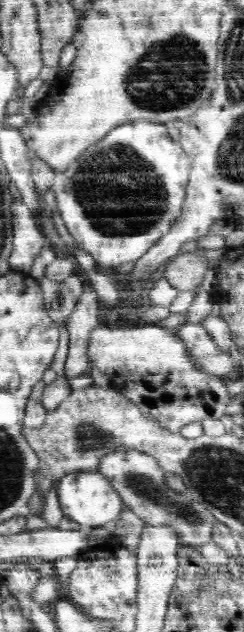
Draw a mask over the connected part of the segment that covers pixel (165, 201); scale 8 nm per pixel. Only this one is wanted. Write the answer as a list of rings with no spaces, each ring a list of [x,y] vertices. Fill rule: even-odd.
[[[146,120],[122,123],[108,131],[99,143],[88,147],[66,171],[57,172],[51,189],[55,193],[60,215],[76,241],[76,249],[90,253],[103,273],[114,274],[115,268],[123,263],[142,258],[182,215],[192,166],[181,144],[168,137],[166,128],[166,125]]]

